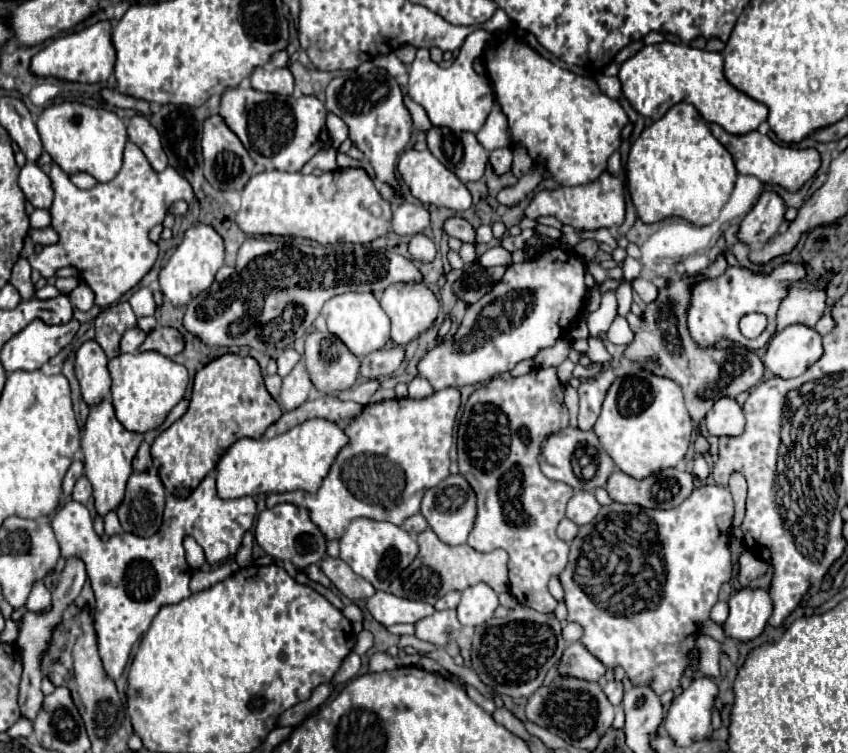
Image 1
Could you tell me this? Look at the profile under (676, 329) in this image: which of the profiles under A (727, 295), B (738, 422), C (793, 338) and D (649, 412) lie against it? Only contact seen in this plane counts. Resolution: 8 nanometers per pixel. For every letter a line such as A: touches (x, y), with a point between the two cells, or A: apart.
A: touches (686, 319)
B: touches (717, 400)
C: touches (763, 362)
D: touches (674, 382)

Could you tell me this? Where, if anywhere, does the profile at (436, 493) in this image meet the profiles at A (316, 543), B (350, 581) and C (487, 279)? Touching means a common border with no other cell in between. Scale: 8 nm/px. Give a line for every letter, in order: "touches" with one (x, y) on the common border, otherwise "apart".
A: apart
B: apart
C: apart

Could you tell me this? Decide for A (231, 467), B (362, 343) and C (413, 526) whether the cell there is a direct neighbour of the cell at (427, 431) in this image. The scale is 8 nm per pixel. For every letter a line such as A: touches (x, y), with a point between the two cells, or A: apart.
A: touches (323, 478)
B: apart
C: touches (409, 516)

